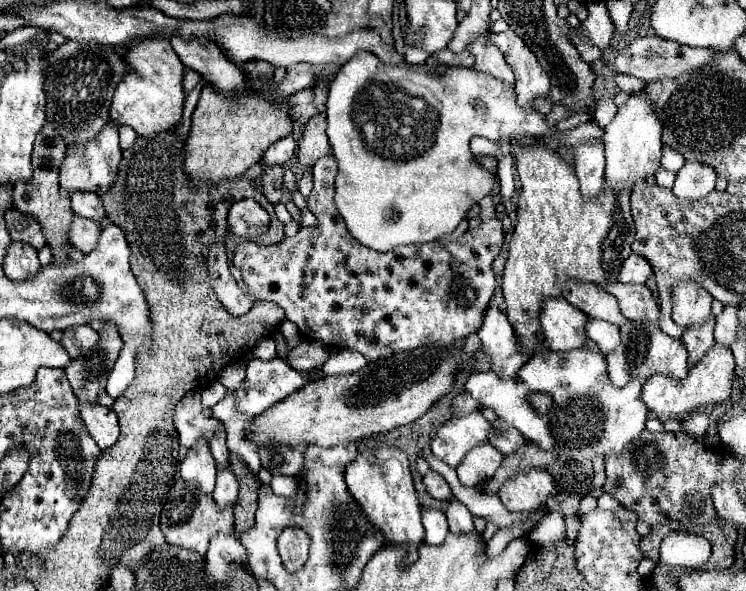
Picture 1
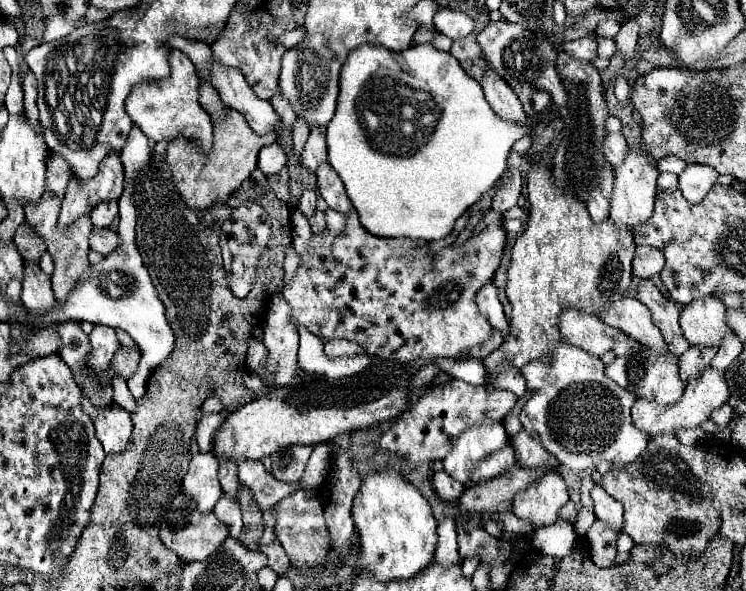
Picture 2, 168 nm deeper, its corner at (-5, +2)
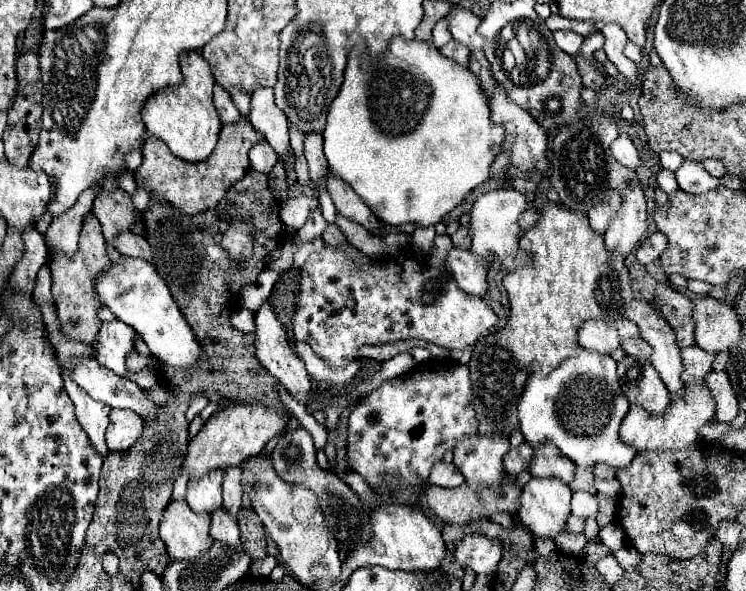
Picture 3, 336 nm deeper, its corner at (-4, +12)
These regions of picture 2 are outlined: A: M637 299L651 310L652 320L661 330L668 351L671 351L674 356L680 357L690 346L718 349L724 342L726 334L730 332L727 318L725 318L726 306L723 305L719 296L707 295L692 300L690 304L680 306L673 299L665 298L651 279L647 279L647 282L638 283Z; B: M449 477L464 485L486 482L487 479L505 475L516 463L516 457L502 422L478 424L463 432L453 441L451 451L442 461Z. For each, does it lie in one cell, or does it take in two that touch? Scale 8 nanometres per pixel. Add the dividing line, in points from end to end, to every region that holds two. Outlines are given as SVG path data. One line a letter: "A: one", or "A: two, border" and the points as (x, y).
A: two, border (681, 306), (678, 322), (682, 336), (690, 345)
B: two, border (508, 444), (490, 453), (476, 465), (471, 474), (472, 482)

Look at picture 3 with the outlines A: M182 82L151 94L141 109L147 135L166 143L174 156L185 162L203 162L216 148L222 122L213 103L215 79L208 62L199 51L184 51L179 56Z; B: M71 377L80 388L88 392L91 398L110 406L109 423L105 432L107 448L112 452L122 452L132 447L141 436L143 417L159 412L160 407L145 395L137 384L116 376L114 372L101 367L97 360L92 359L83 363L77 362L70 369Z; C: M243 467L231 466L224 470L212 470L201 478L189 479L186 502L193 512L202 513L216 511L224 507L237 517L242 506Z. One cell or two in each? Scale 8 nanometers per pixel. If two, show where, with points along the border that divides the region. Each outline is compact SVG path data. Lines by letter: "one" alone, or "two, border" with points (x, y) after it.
A: one
B: two, border (111, 409), (131, 409), (142, 417)
C: two, border (223, 470), (221, 481), (223, 506)

